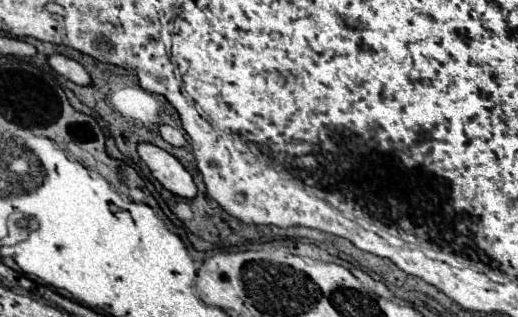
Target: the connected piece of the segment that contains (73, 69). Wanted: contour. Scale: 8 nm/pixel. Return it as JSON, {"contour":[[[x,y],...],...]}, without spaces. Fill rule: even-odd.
{"contour":[[[59,53],[49,55],[47,61],[59,75],[71,79],[73,83],[77,83],[77,85],[89,85],[91,83],[87,71],[83,69],[83,65],[79,61],[73,61],[73,59],[69,59],[65,55],[59,55]]]}

